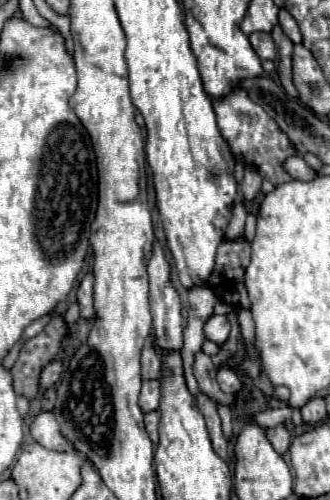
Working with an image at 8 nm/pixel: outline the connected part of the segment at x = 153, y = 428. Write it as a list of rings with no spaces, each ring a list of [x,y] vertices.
[[[159,411],[145,413],[145,427],[147,427],[151,441],[157,445],[157,441],[159,441]]]

